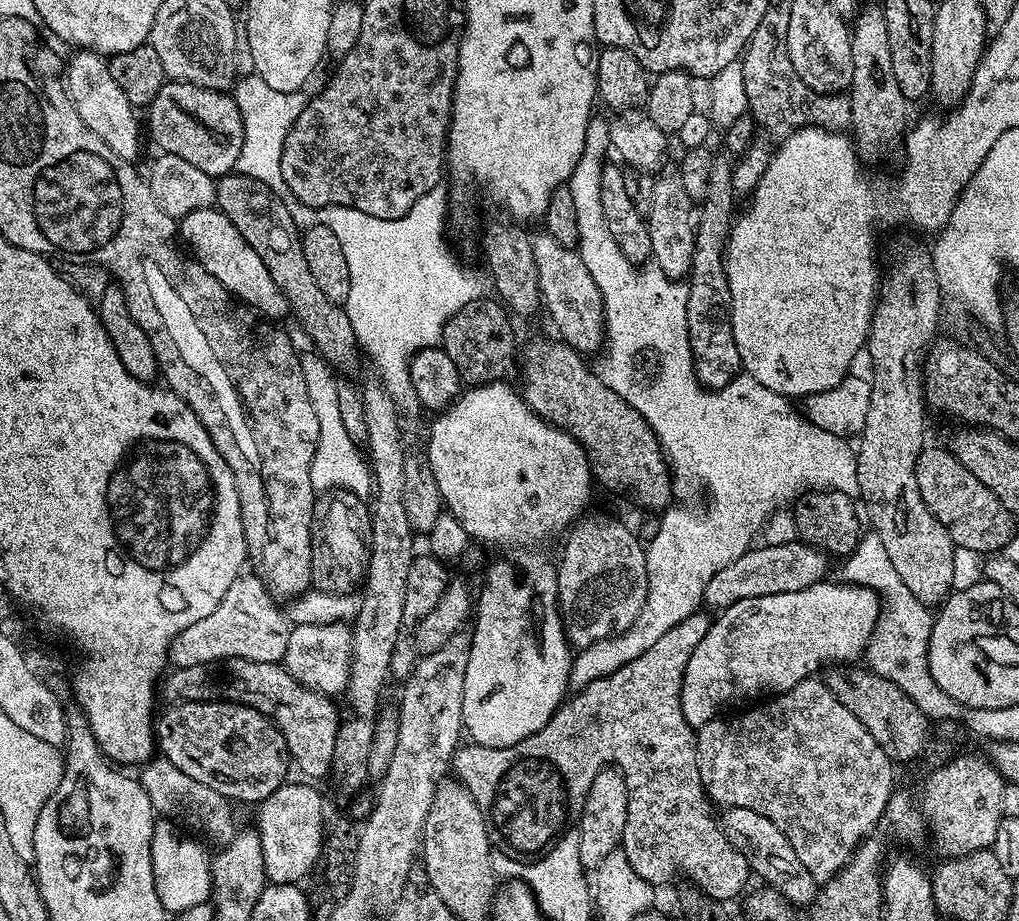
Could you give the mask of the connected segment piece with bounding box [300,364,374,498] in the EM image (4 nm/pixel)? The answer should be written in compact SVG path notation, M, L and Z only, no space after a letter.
M308 364L308 368L300 368L306 378L306 394L310 394L310 402L314 406L314 414L318 414L318 442L316 443L316 453L310 466L310 482L317 493L323 494L327 488L340 488L345 493L361 498L367 497L373 491L372 470L367 459L362 455L361 449L354 441L350 440L350 435L346 434L346 427L341 419L341 411L338 410L338 396L335 394L337 377L333 369L327 364Z

